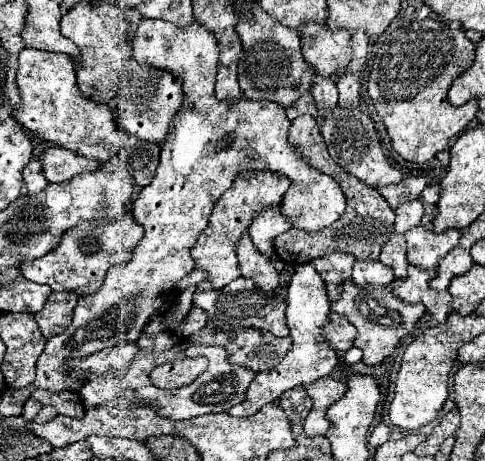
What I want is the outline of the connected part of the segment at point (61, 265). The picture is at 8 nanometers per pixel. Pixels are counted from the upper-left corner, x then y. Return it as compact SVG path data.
M131 211L123 213L113 221L93 223L81 221L79 225L67 229L57 247L39 259L25 259L19 263L21 273L35 283L45 283L53 291L75 291L77 295L89 295L101 287L107 271L115 265L127 263L133 255L135 245L143 237L143 227L133 219Z

